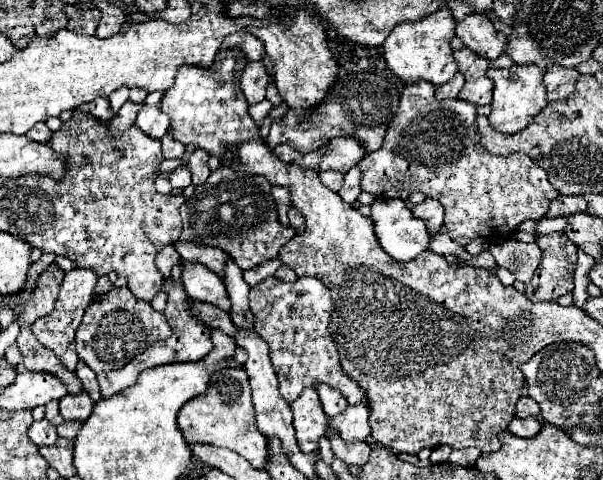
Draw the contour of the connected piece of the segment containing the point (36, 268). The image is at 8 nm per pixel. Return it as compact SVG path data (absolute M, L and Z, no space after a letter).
M53 253L43 254L39 260L34 262L29 268L27 274L27 283L25 285L25 291L27 293L31 293L31 291L37 285L37 279L39 275L51 264L55 261L56 255Z

